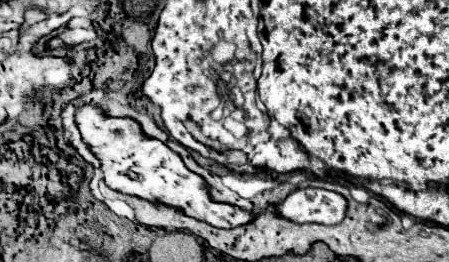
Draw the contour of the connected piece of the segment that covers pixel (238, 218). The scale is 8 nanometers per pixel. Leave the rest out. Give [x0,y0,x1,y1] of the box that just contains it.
[76,105,252,229]

